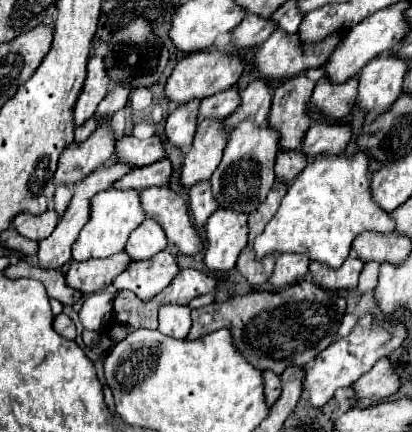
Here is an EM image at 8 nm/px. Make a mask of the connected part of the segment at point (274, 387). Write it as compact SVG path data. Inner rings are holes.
M263 372L263 382L265 382L265 402L267 406L271 406L281 394L281 380L273 372Z

